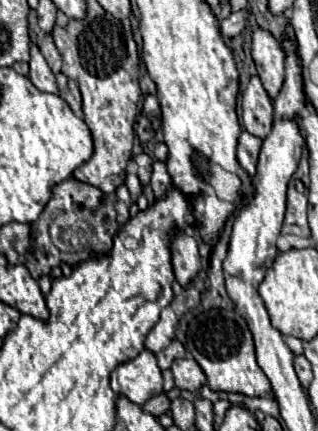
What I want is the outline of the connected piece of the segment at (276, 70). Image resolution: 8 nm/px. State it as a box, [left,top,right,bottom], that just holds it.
[251,28,285,98]

